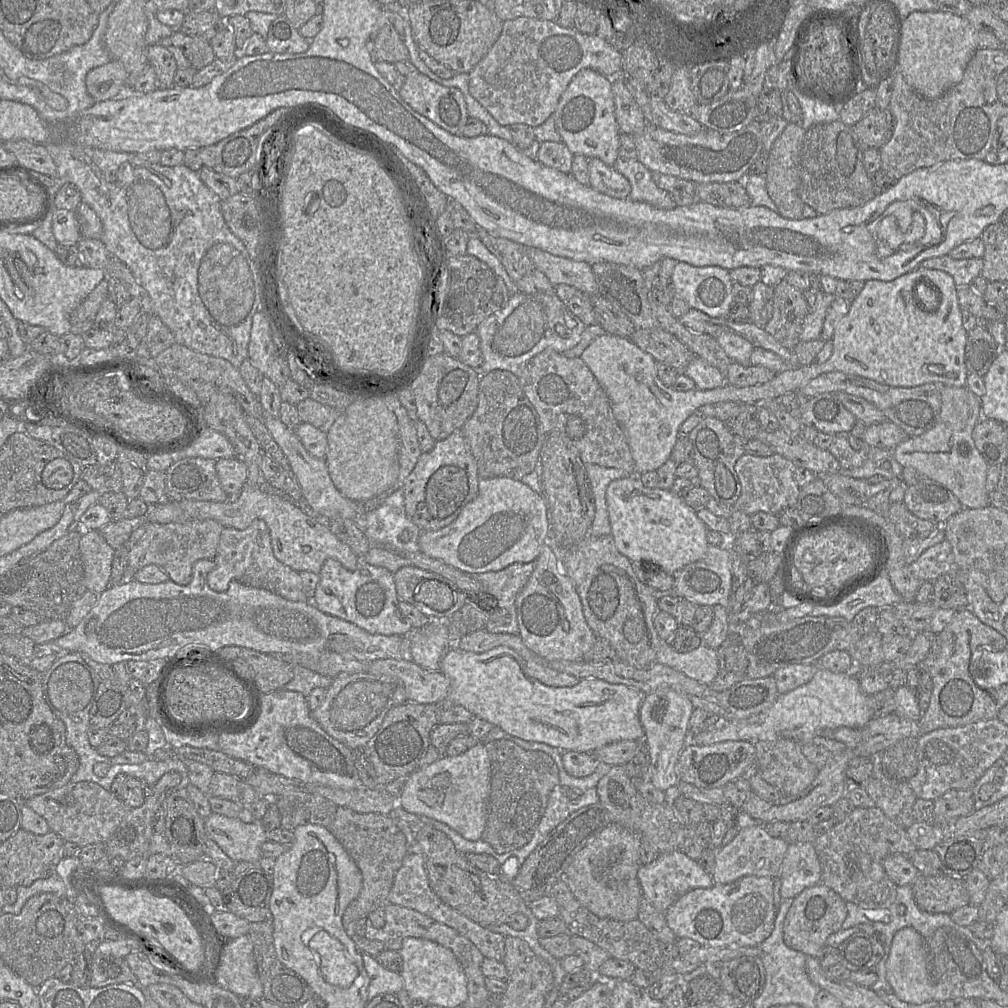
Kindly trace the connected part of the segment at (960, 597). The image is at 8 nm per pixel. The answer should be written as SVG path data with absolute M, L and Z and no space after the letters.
M954 571L941 575L932 581L932 603L936 608L963 610L968 607L968 599L963 583Z

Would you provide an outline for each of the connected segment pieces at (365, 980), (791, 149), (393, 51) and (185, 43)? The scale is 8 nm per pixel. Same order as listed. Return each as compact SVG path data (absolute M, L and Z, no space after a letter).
M360 951L360 959L364 970L361 971L362 986L359 994L364 1004L378 994L396 994L403 989L400 973L383 968L375 957L363 951Z
M789 122L782 133L774 141L768 152L768 165L766 174L766 189L778 208L778 213L787 219L803 219L804 202L799 196L800 185L800 159L805 135L801 124Z
M393 25L384 26L370 40L370 52L375 62L409 61L409 50Z
M174 29L169 37L196 70L204 68L216 59L209 41L201 37L187 35L179 29Z

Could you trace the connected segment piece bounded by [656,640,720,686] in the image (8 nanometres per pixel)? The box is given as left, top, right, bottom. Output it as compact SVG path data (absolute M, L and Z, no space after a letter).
M662 640L656 659L658 663L669 666L708 686L720 671L716 649L705 643L690 652L680 653L670 645L669 641Z

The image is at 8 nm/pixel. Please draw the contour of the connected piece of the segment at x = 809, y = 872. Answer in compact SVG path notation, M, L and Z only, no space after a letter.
M789 844L778 878L783 900L793 899L804 889L821 883L821 864L814 844Z

